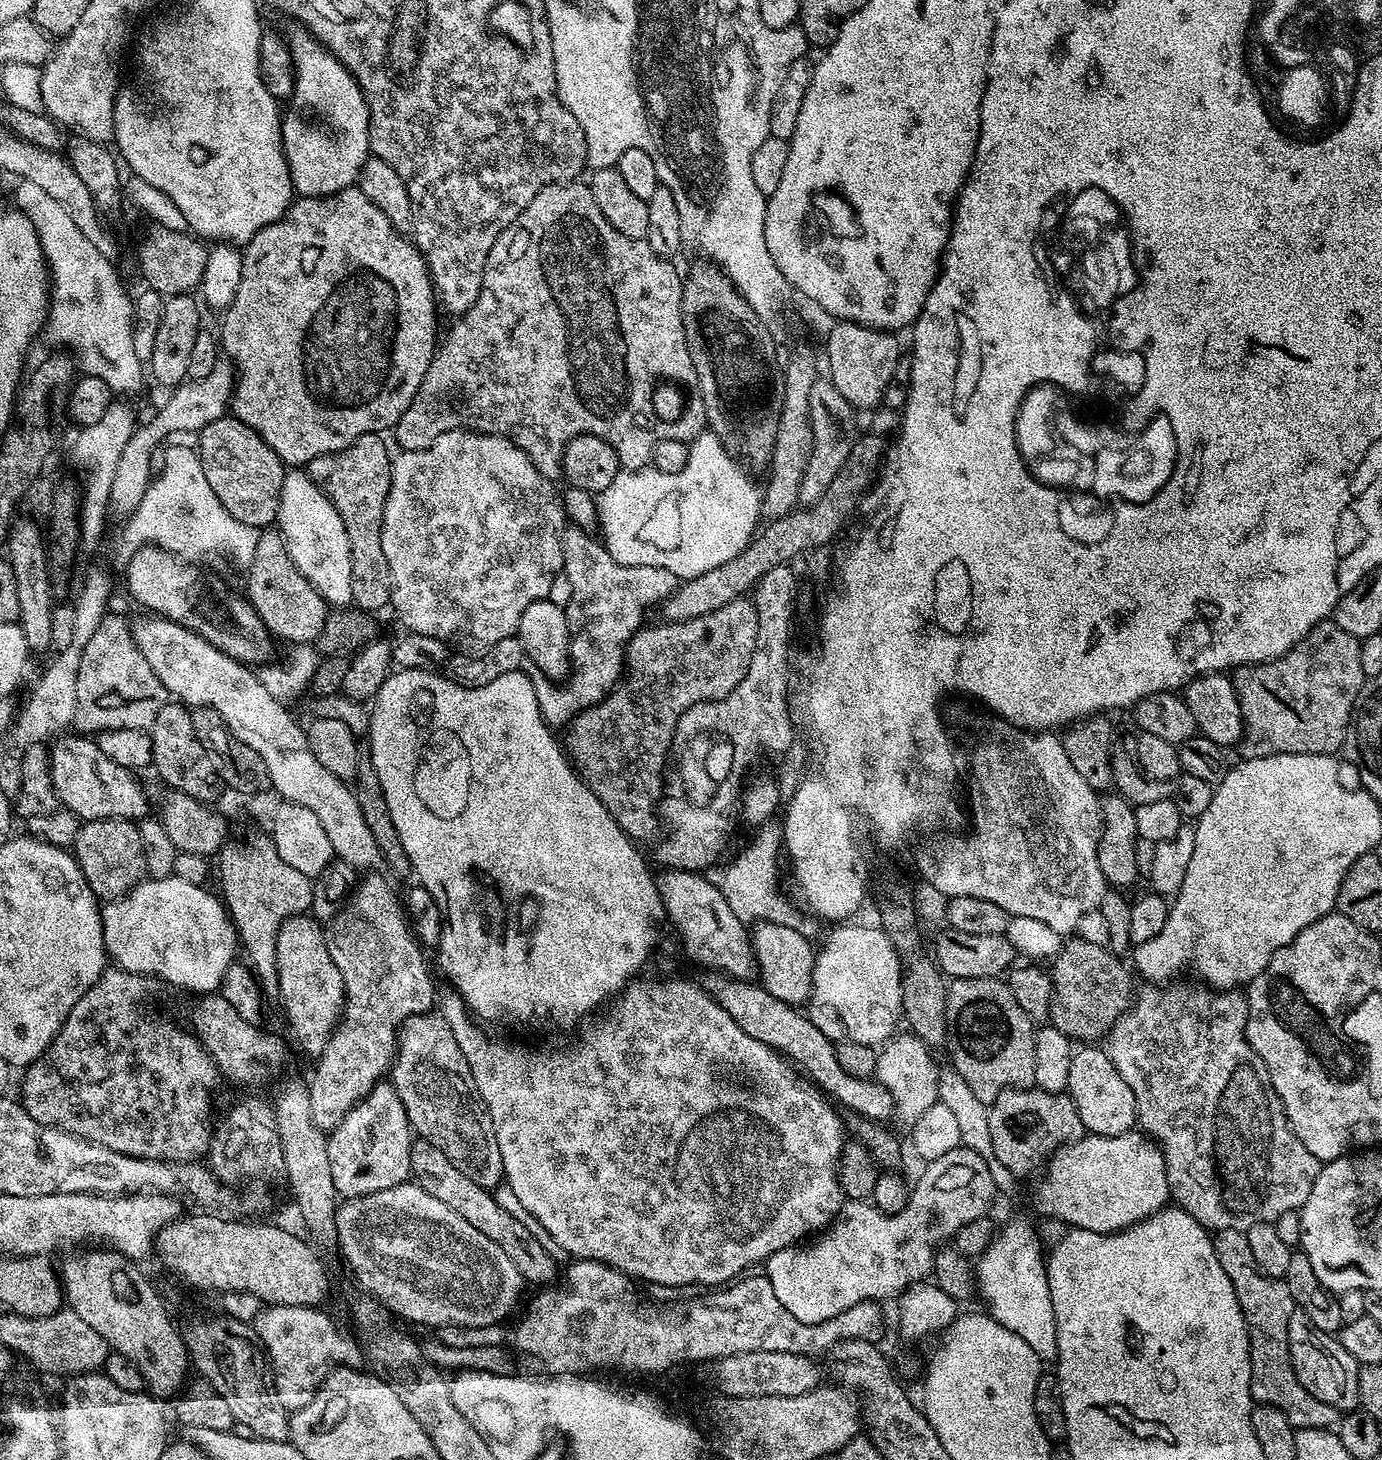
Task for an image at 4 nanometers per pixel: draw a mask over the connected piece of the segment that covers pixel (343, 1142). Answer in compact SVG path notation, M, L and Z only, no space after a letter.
M377 1082L365 1097L353 1105L348 1116L327 1137L330 1174L334 1178L336 1195L340 1198L369 1196L405 1183L412 1176L411 1148L414 1143L412 1124L406 1106L398 1098L398 1090L390 1082Z

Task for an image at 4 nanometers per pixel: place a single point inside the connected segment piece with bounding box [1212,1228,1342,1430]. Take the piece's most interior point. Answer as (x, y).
(1266, 1303)

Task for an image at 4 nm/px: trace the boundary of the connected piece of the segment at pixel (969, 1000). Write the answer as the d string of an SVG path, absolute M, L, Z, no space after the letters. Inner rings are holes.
M994 976L953 979L947 985L946 1053L951 1067L974 1090L974 1098L990 1106L1007 1088L1031 1085L1034 1074L1034 1021L1018 1006L1010 986Z

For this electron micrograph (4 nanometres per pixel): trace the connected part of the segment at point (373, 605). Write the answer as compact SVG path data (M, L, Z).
M379 435L363 436L358 438L346 450L326 454L314 458L306 466L306 473L328 496L330 502L337 508L345 523L346 534L349 536L350 562L353 572L353 600L352 604L362 612L369 614L379 613L379 608L387 609L392 602L392 579L390 566L386 562L386 554L382 554L382 518L386 510L386 498L390 494L390 478L392 477L392 456L383 444Z

